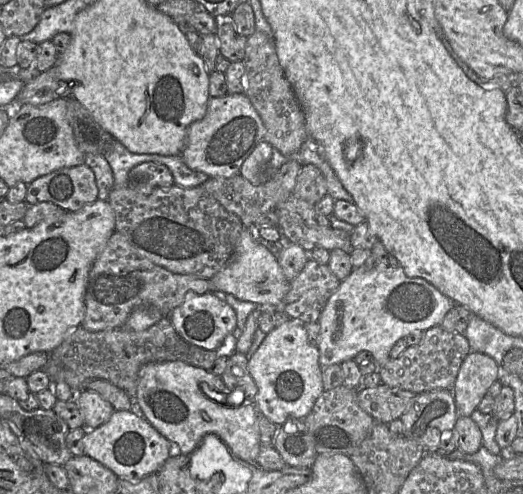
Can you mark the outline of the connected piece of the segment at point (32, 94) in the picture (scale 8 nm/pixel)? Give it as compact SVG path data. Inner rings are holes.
M55 65L25 83L16 98L17 105L41 105L58 98L69 98L70 85L55 77Z

